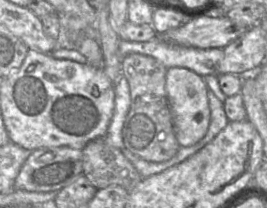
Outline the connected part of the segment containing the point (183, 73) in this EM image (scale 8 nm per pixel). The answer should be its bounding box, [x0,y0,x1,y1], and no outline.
[165,67,210,146]

